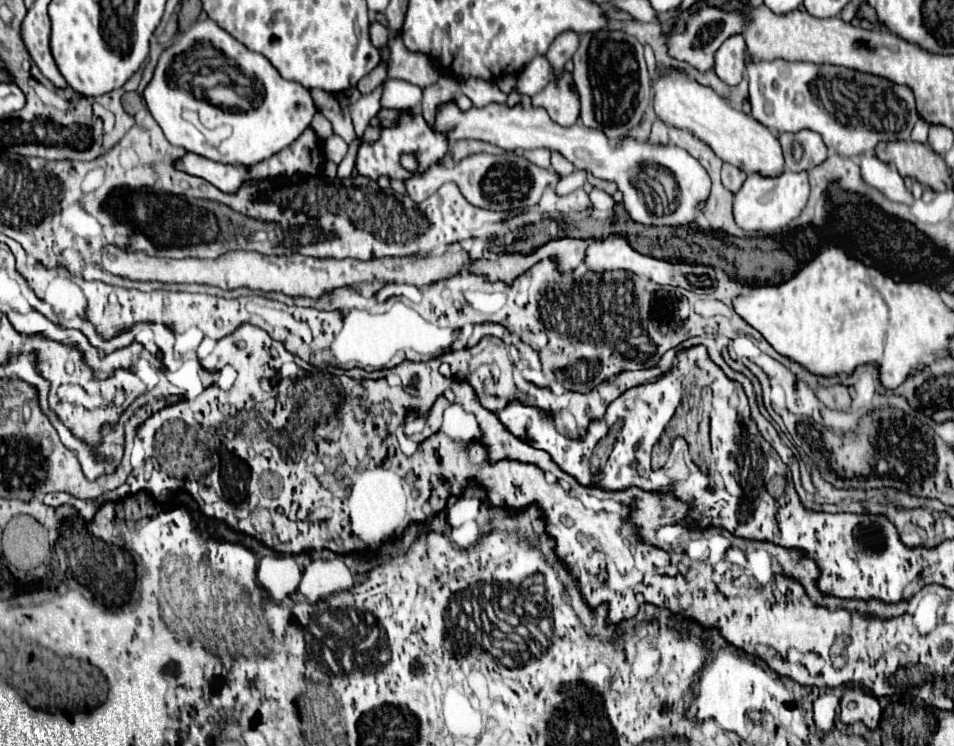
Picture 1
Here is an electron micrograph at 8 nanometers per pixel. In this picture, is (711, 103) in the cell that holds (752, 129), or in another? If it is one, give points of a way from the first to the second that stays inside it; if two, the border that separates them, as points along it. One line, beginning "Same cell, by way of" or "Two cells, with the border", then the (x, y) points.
Same cell, by way of (732, 119)

